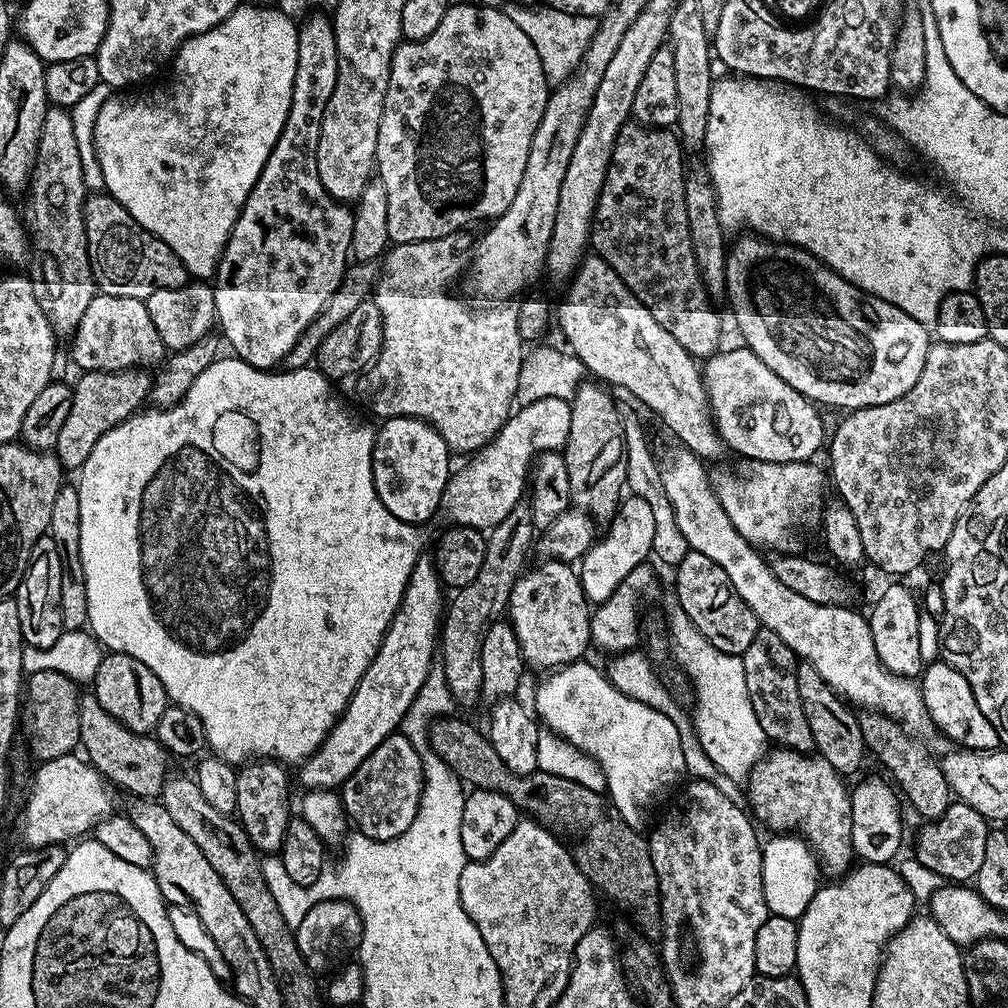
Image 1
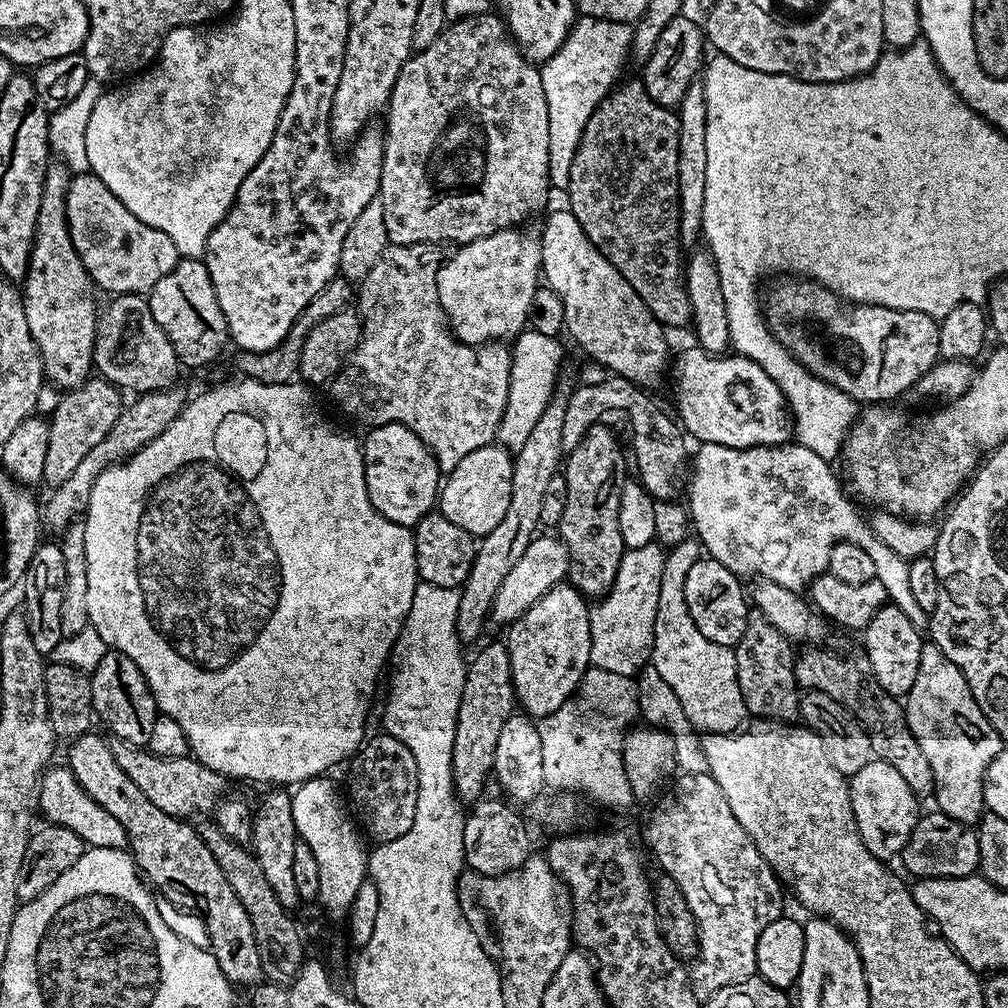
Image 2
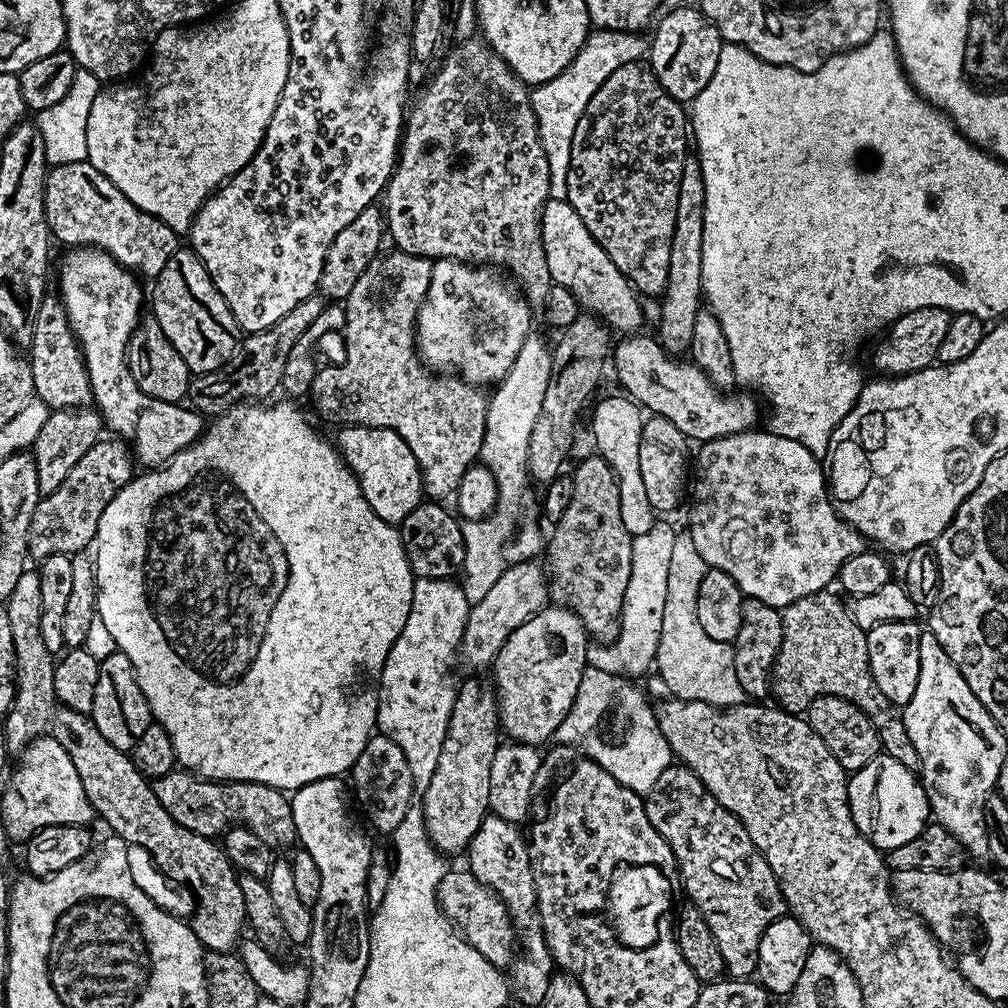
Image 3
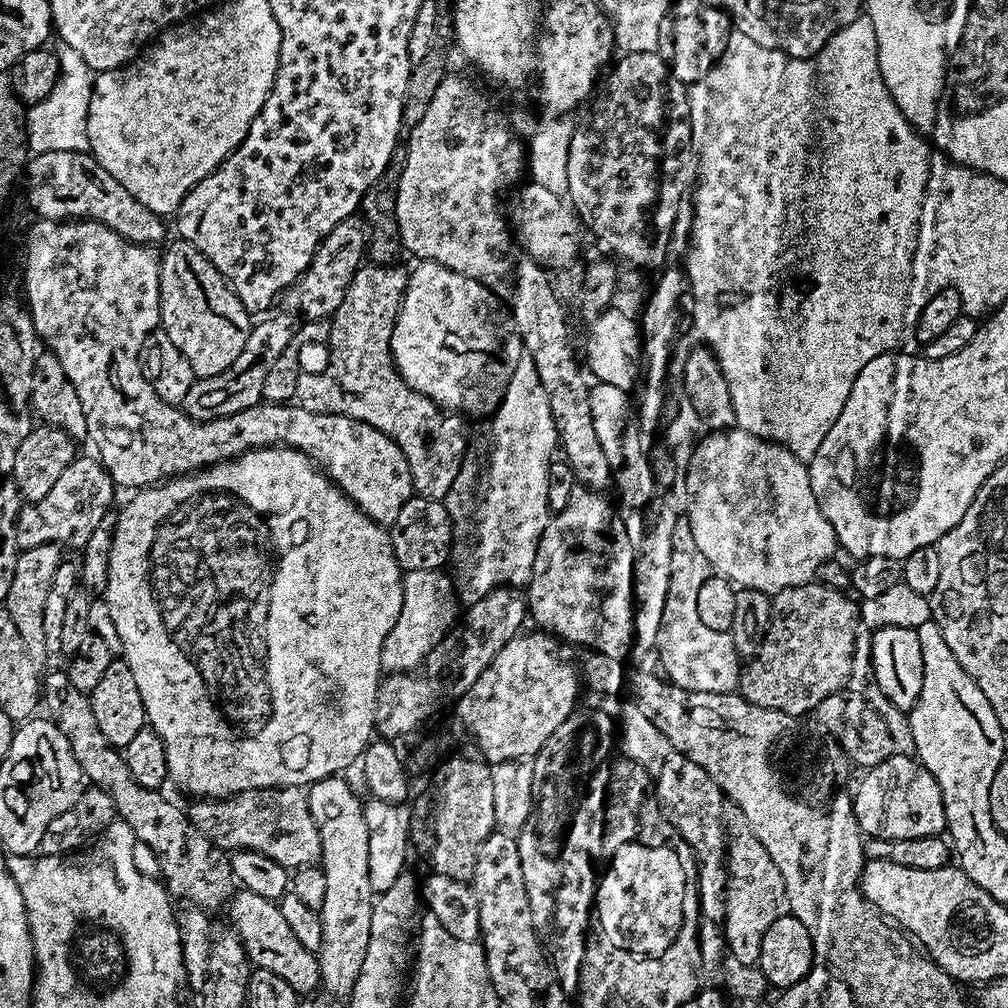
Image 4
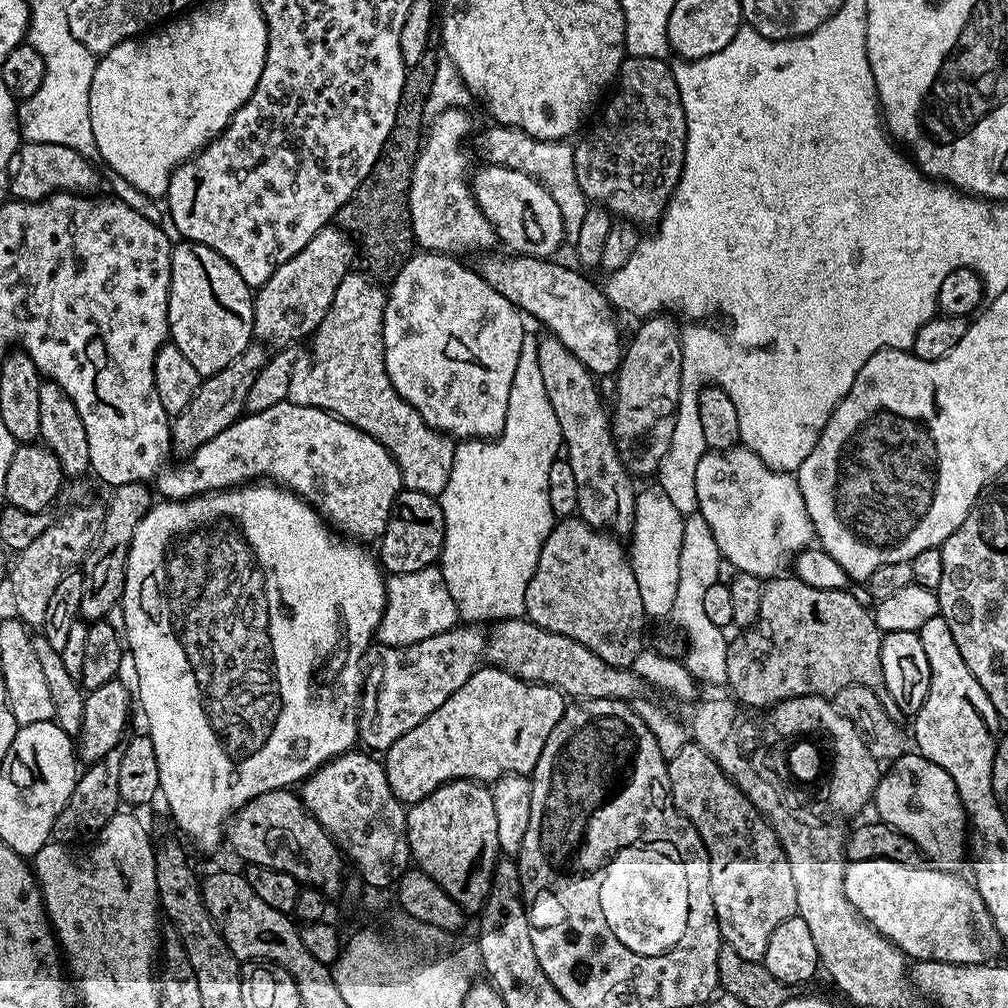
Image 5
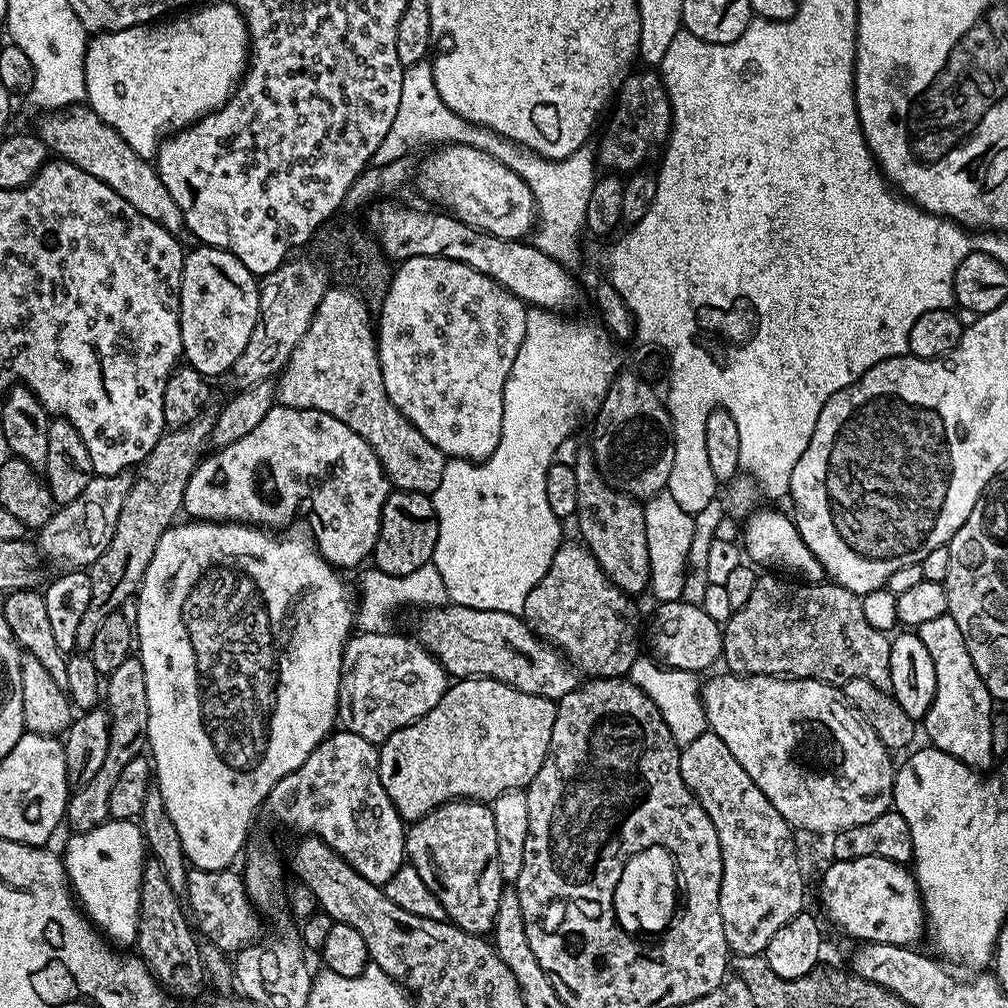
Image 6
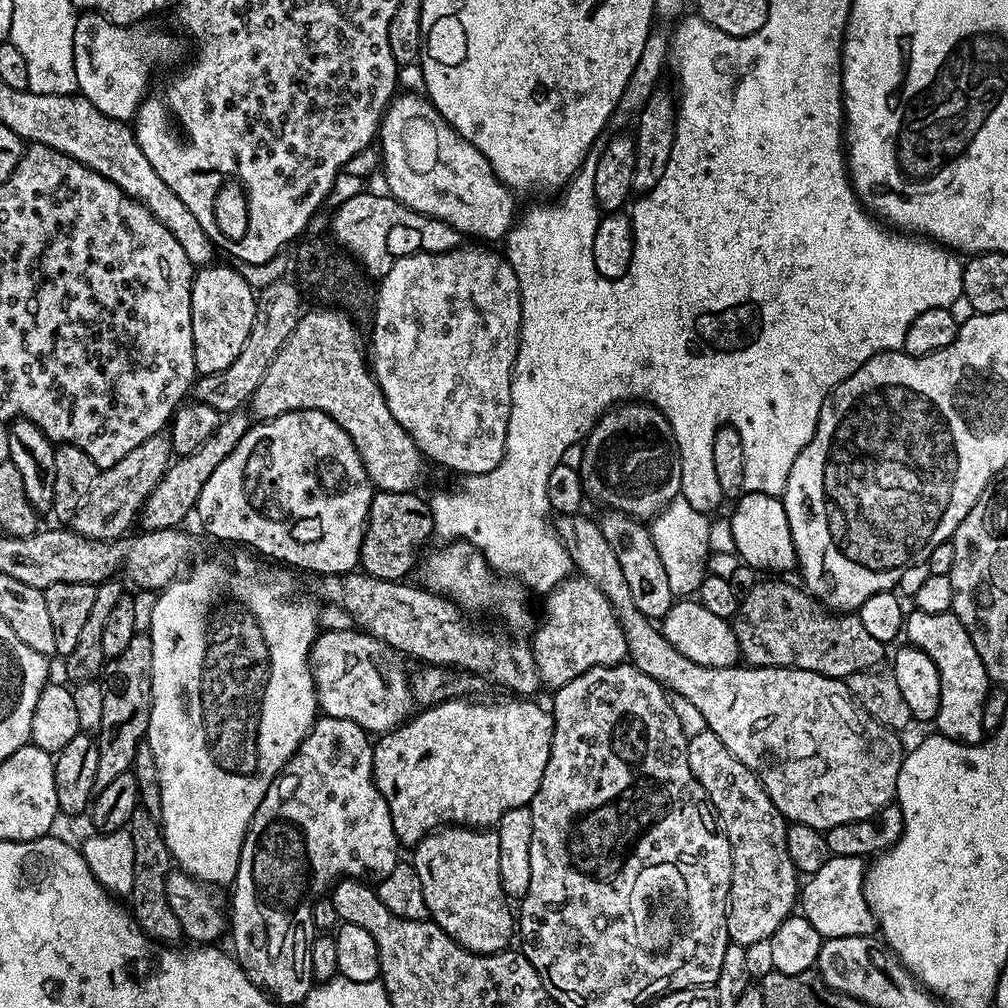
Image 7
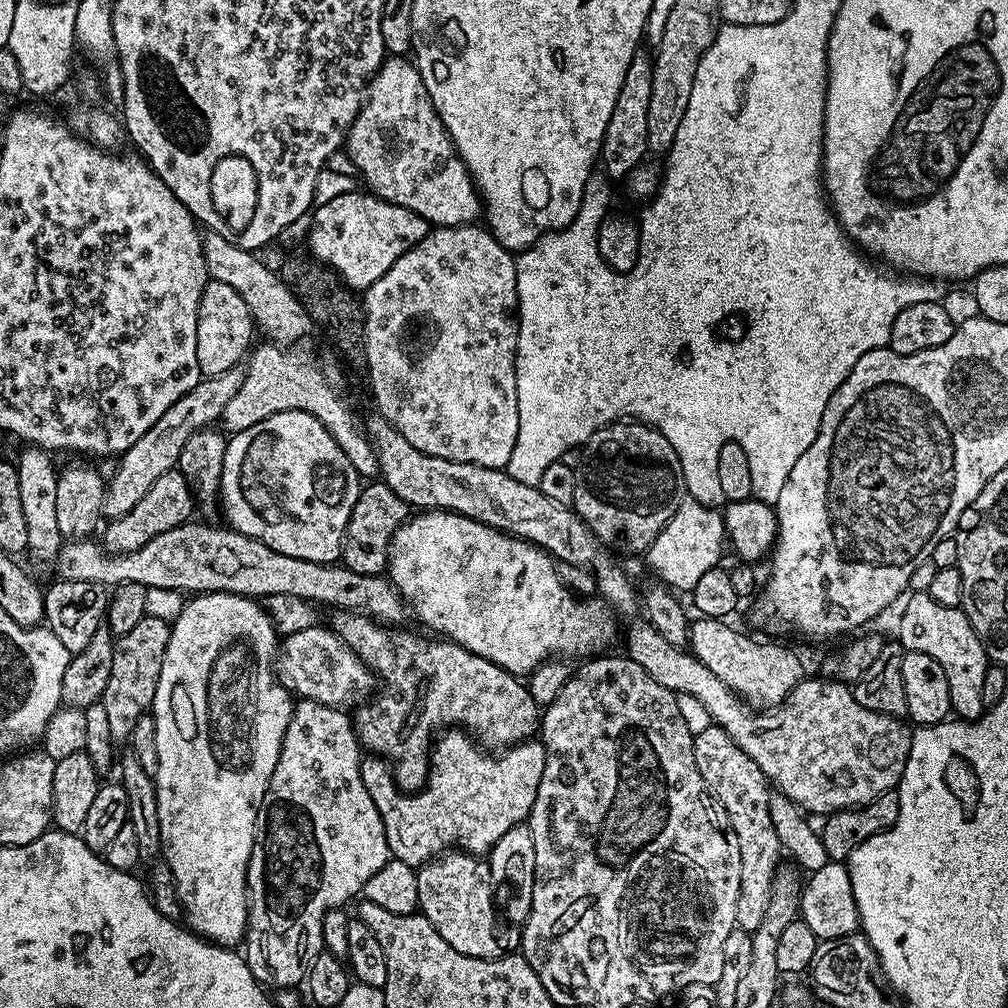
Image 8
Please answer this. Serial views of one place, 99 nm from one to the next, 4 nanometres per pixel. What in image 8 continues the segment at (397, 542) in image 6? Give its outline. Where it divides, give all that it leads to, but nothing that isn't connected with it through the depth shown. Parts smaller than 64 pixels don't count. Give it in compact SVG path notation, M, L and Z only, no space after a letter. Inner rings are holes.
M368 482L360 489L358 502L354 502L354 510L350 514L350 522L344 535L342 563L345 568L354 570L354 574L370 574L379 576L387 569L392 539L410 515L410 509L390 486L383 482Z

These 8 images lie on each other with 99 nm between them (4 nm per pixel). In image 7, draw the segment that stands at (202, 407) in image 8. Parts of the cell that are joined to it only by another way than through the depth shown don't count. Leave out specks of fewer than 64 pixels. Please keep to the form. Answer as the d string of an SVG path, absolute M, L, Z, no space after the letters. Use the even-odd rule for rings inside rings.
M291 279L289 280L276 280L273 284L266 285L264 289L259 289L254 326L250 326L250 338L246 346L242 346L242 354L238 354L238 358L234 358L234 362L230 362L226 370L218 370L218 374L200 376L195 381L195 399L199 403L209 404L221 414L227 414L243 409L251 401L254 390L258 390L258 382L266 378L266 370L270 370L270 362L278 358L278 350L282 350L282 346L296 329L296 324L302 315L301 289ZM167 431L146 438L142 446L134 446L134 450L130 450L122 462L103 469L97 475L90 494L80 503L80 509L71 518L71 531L91 540L121 539L131 529L128 527L137 523L141 508L173 460L172 437Z

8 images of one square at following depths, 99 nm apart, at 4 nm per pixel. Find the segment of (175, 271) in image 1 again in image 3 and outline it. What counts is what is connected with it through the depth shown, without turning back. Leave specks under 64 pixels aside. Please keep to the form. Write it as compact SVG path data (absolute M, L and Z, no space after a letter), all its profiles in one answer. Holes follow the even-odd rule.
M87 160L49 167L48 174L44 177L44 213L51 235L55 239L57 236L64 246L100 248L129 272L141 277L155 278L182 244L181 237L173 228L134 206L134 202L130 202L130 198L126 198L126 194L122 194L122 190L118 190L118 186L110 182L110 178L106 178L106 174L102 174Z

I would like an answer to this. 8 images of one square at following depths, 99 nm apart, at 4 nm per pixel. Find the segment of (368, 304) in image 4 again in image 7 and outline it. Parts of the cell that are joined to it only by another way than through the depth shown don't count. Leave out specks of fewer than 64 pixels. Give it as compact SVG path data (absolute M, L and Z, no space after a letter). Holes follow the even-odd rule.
M316 306L313 312L305 311L282 350L278 350L278 358L270 362L266 378L258 382L258 390L254 390L250 401L251 415L263 422L287 412L318 410L334 418L350 434L373 489L416 492L424 480L426 458L414 438L398 426L398 418L390 414L390 406L386 406L386 398L356 335L356 325L338 308Z

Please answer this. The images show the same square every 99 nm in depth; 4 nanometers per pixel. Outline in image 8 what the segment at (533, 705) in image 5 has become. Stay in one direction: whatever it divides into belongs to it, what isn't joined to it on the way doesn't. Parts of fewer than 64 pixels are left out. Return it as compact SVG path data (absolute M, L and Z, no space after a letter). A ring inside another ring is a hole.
M463 730L445 732L448 733L437 744L435 741L431 749L428 780L419 792L400 791L392 777L392 765L384 757L368 754L360 762L362 786L366 786L370 802L378 806L391 859L406 862L406 866L415 869L455 848L473 854L491 852L498 838L506 834L506 830L527 821L532 813L534 798L538 794L538 782L542 782L542 770L546 770L546 750L539 739L529 738L523 744L514 744L499 754L493 754Z

